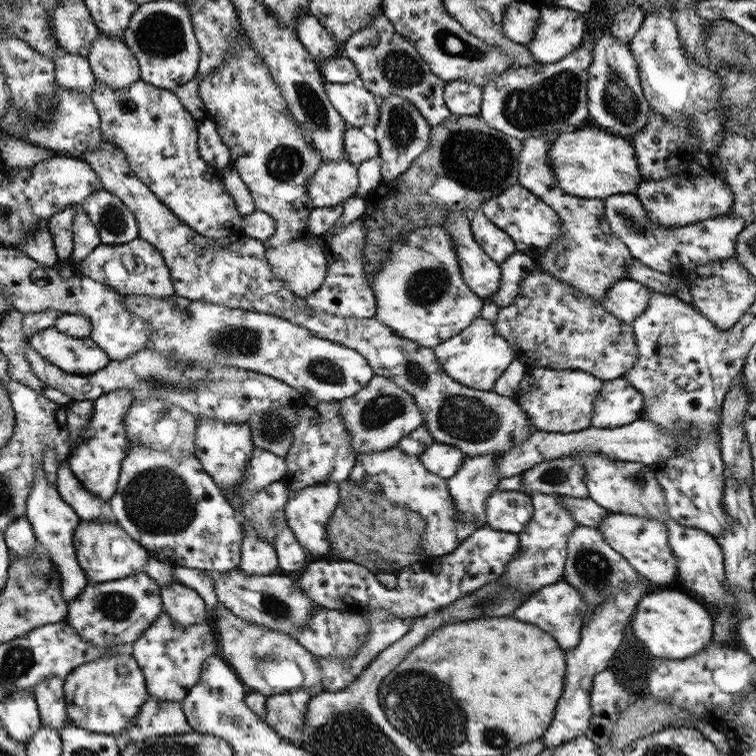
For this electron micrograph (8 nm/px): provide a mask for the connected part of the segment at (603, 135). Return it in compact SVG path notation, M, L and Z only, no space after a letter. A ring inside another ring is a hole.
M585 126L569 129L558 136L548 156L558 186L570 196L585 199L606 199L617 194L634 193L644 181L636 161L632 142L606 130Z

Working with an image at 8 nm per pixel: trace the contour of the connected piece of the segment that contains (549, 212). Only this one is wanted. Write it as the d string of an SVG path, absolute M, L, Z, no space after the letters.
M520 184L511 186L502 194L485 200L480 209L491 222L512 238L516 253L527 254L535 262L538 262L539 258L550 248L550 244L562 240L560 239L561 220L557 212Z

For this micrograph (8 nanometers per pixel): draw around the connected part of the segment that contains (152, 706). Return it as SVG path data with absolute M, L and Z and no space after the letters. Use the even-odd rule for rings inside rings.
M150 696L150 700L148 698L146 704L142 706L142 716L138 716L138 726L140 728L130 728L130 730L120 732L120 736L124 738L124 743L118 741L118 744L122 748L129 741L142 742L150 737L193 732L188 725L181 703L157 700L153 696Z

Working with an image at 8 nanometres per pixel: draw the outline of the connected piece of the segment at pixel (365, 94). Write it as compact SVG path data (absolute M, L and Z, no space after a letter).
M326 82L326 92L338 115L346 120L346 125L360 129L366 125L376 126L380 123L381 105L377 104L376 97L361 83Z

